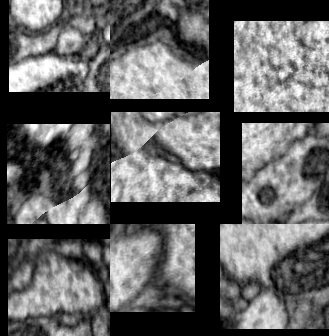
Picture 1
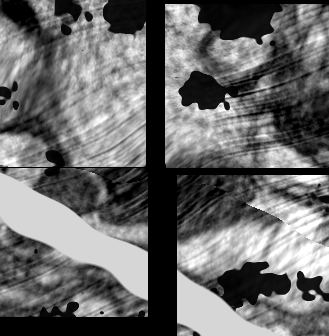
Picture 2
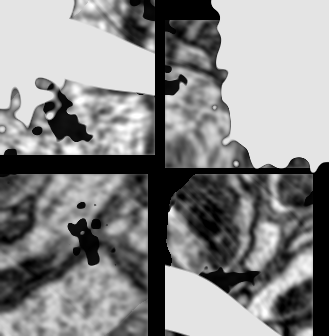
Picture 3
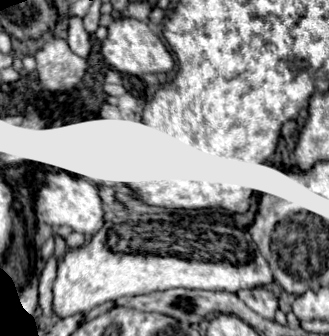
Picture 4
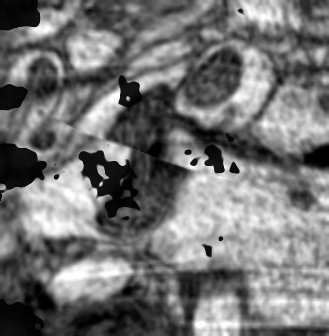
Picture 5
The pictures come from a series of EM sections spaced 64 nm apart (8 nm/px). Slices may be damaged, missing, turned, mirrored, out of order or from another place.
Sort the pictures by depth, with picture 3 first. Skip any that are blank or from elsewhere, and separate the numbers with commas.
3, 2, 5, 4, 1

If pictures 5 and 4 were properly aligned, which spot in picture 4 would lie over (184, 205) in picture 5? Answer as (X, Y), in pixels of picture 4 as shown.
(181, 201)

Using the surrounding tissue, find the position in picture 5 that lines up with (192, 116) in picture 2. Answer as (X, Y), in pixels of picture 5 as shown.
(194, 219)

